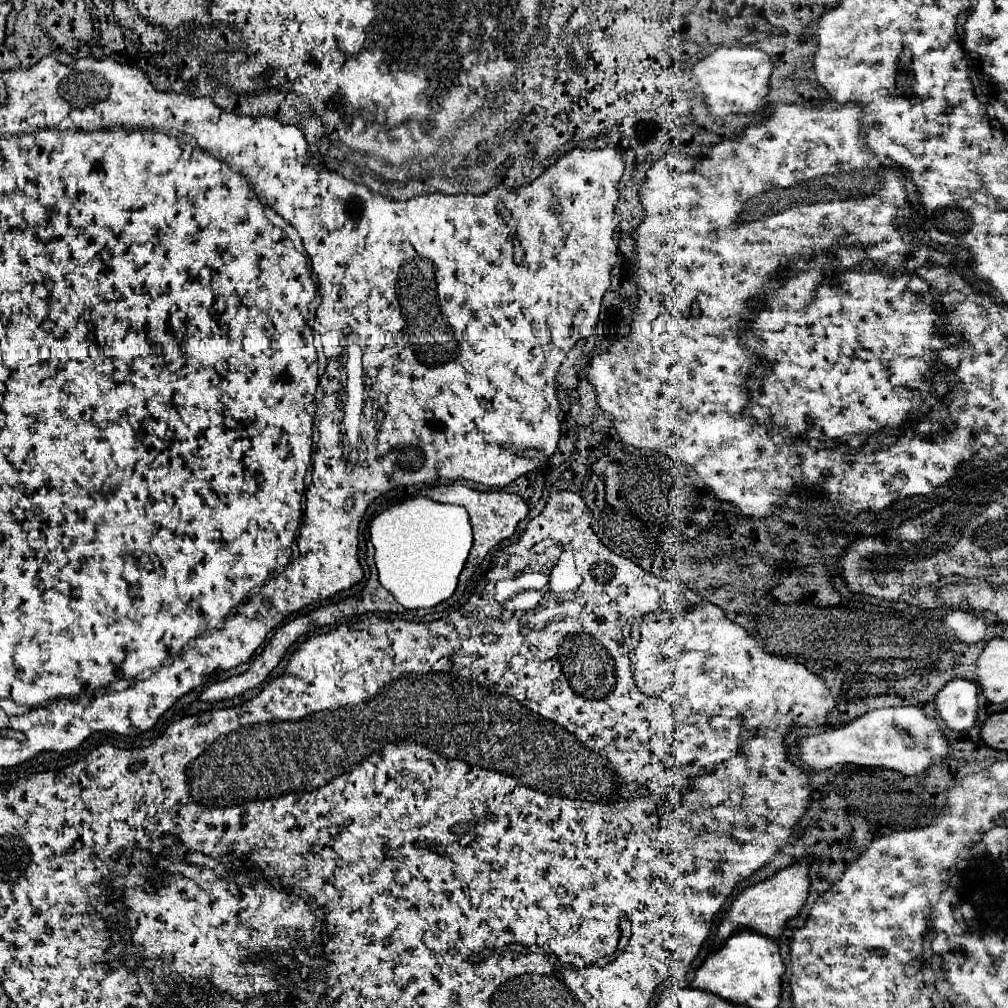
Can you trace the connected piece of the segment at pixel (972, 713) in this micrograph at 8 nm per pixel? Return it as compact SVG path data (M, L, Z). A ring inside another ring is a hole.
M968 679L948 681L934 699L934 709L948 729L966 731L976 721L978 685Z

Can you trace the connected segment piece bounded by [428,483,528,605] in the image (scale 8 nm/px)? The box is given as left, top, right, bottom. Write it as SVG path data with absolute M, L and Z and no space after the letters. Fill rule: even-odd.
M458 483L430 487L428 489L428 495L434 501L440 501L440 503L456 503L456 505L462 505L468 511L468 515L470 515L470 525L472 525L472 531L474 531L474 551L468 557L468 565L466 565L466 569L462 573L460 587L456 589L456 593L448 601L448 605L452 605L452 603L456 603L464 595L464 589L466 589L466 583L468 583L470 575L482 563L482 559L488 555L488 551L494 545L498 545L500 541L504 541L504 539L508 539L508 537L514 535L516 525L528 515L528 505L522 501L520 495L514 495L514 493L506 493L506 491L476 491L472 487L458 485Z

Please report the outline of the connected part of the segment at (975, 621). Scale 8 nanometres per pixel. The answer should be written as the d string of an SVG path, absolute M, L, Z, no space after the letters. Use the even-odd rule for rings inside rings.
M950 611L944 617L944 625L948 629L952 629L956 641L968 643L968 645L982 641L984 639L984 631L986 631L984 619L968 613L968 611Z

